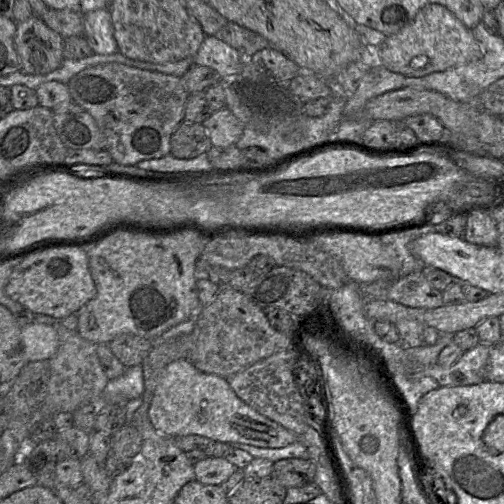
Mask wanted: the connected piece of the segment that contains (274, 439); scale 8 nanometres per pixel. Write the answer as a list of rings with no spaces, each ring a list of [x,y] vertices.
[[[187,359],[167,365],[150,400],[148,417],[153,428],[167,437],[199,435],[212,441],[262,448],[282,448],[300,440],[300,436],[242,401],[226,378],[201,372]]]

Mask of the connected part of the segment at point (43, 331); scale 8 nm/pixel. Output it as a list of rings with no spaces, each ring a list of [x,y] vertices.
[[[33,322],[21,327],[21,341],[28,361],[49,360],[58,349],[59,335],[55,326]]]

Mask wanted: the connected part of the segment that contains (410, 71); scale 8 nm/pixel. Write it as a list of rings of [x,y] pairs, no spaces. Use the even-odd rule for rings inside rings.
[[[429,4],[419,10],[414,20],[399,32],[390,35],[379,46],[382,65],[389,71],[407,77],[422,77],[434,72],[476,62],[483,57],[482,46],[449,9]]]

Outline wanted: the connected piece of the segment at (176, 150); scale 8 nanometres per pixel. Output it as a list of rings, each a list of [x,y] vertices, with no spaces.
[[[184,122],[175,129],[170,138],[170,155],[178,159],[191,159],[206,154],[212,143],[202,123]]]

